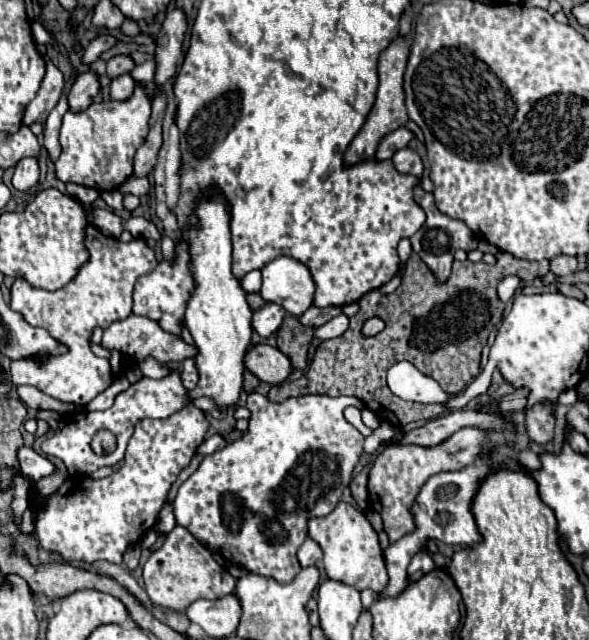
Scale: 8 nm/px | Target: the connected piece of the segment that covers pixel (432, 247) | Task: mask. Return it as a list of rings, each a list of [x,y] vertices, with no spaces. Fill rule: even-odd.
[[[418,187],[414,191],[414,197],[418,201],[418,205],[426,211],[426,223],[422,225],[420,231],[416,231],[410,241],[412,241],[412,249],[420,255],[420,259],[430,267],[430,271],[436,275],[438,283],[444,283],[448,281],[450,277],[450,263],[454,261],[454,251],[456,249],[464,249],[464,251],[472,251],[478,247],[478,241],[474,237],[474,233],[468,229],[466,223],[458,221],[458,219],[452,219],[452,217],[446,217],[444,213],[440,213],[434,205],[434,195],[432,193],[426,193],[422,187]]]

